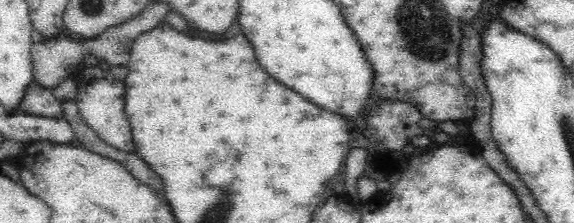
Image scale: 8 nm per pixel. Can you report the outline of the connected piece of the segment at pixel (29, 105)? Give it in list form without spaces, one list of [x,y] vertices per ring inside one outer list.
[[[31,84],[26,88],[22,102],[17,104],[16,111],[32,116],[60,119],[62,109],[59,101],[57,89]]]

